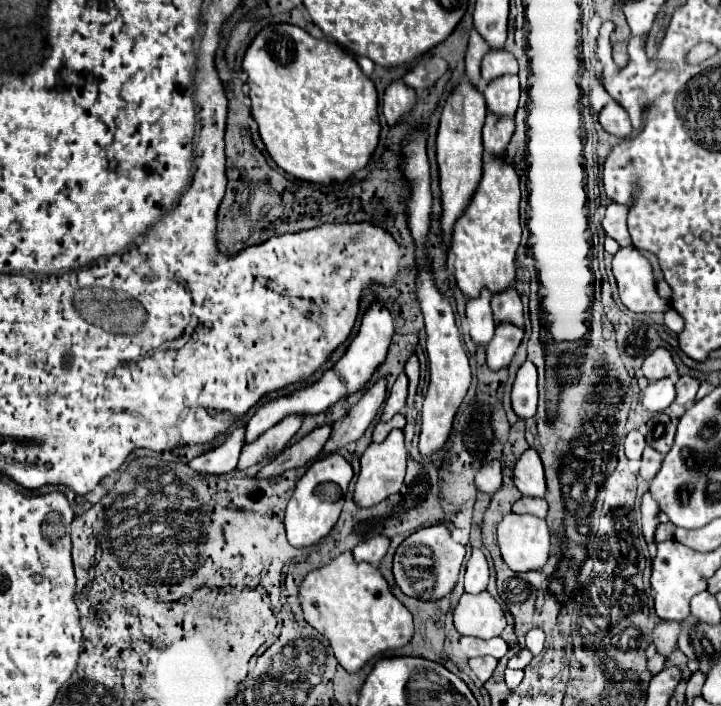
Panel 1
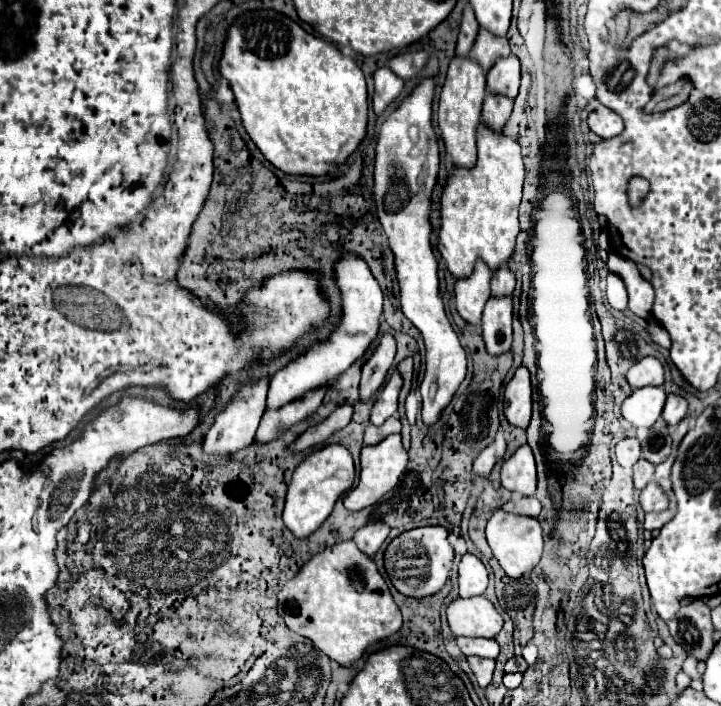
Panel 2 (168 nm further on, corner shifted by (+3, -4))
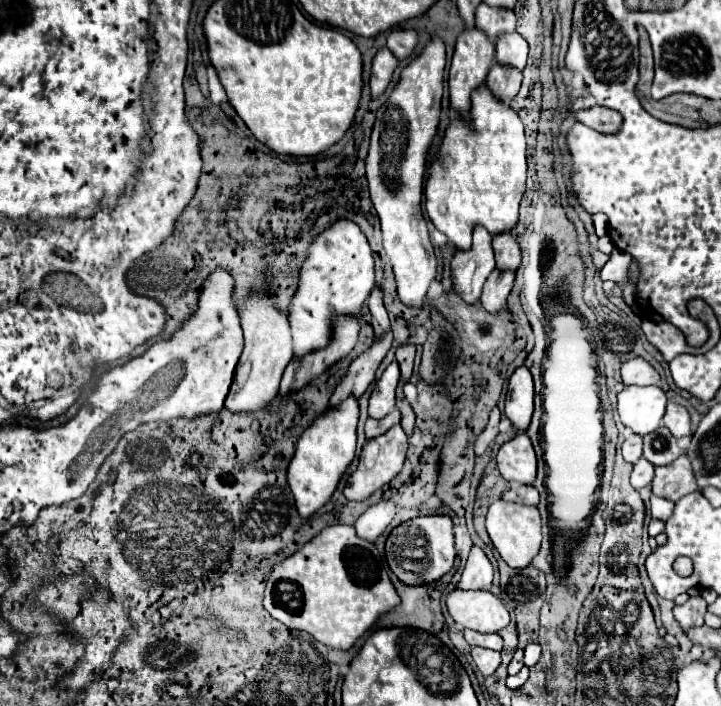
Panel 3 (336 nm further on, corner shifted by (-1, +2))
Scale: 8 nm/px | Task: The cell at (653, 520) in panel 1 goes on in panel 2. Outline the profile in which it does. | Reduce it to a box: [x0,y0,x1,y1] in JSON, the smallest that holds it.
[641,482,669,512]

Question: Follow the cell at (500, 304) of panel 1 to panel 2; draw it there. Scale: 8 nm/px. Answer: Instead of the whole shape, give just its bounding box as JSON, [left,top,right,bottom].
[491,266,515,296]

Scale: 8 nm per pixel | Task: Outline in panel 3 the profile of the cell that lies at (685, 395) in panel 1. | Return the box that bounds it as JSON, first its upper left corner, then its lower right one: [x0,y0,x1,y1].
[663,402,691,438]

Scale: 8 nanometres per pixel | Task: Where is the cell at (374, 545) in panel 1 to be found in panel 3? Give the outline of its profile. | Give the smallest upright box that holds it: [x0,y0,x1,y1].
[355,500,395,542]

